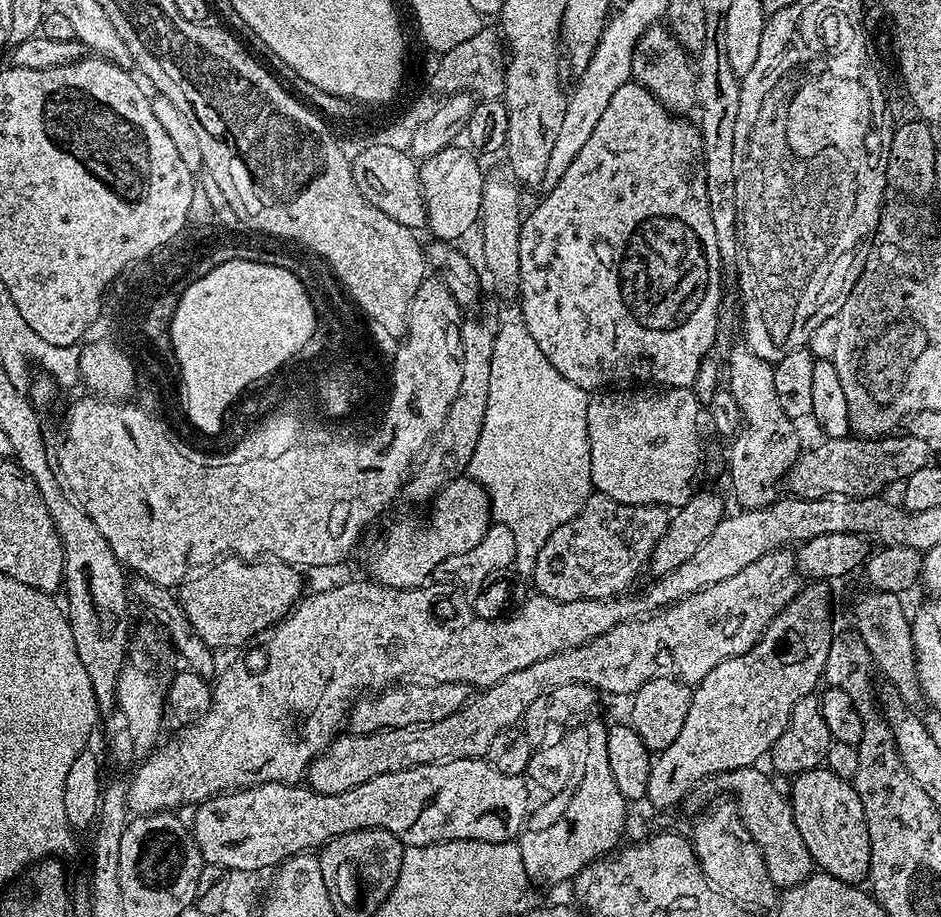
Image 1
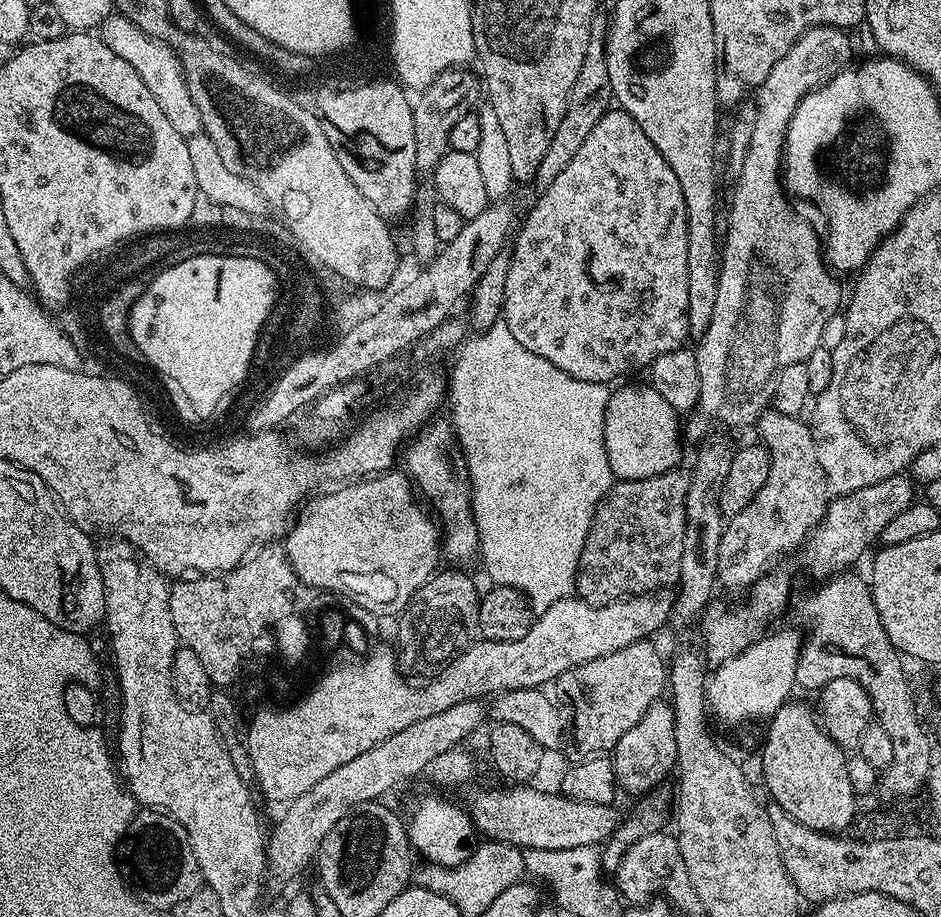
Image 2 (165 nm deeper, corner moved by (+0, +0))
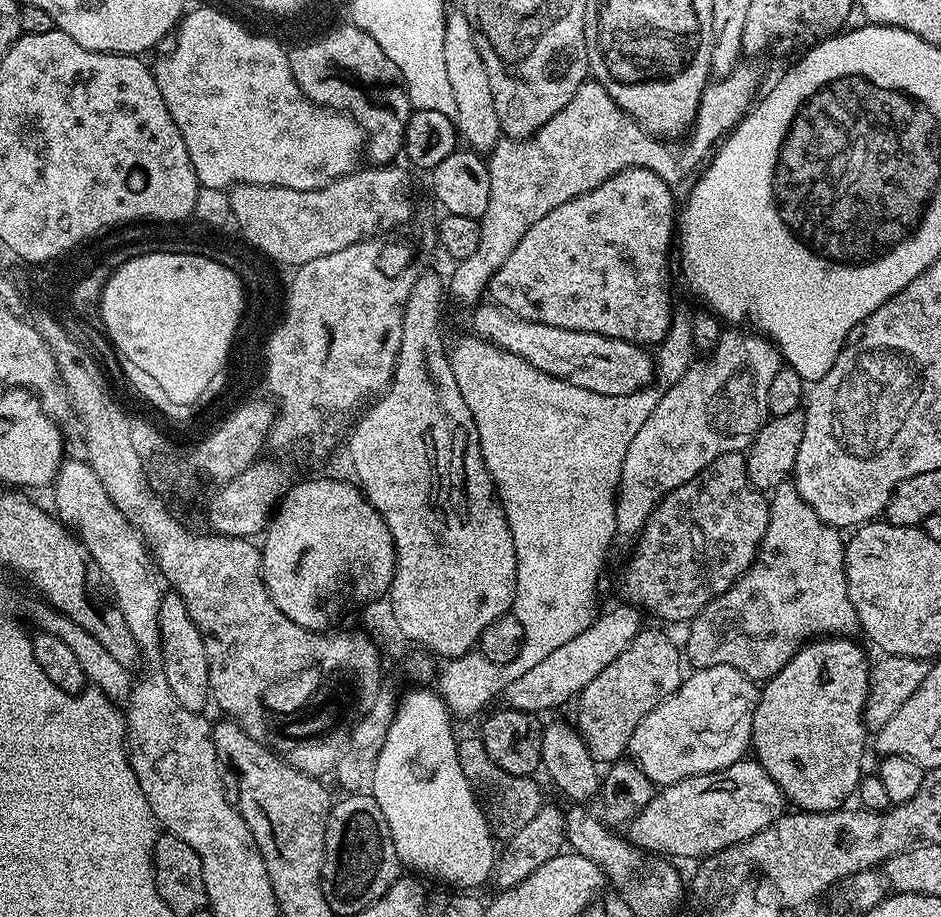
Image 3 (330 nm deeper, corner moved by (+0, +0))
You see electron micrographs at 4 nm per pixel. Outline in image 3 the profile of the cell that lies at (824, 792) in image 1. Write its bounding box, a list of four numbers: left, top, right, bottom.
[750,638,870,812]

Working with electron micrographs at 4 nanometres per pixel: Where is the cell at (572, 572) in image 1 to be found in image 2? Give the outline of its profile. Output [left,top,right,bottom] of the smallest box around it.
[575,467,691,604]

